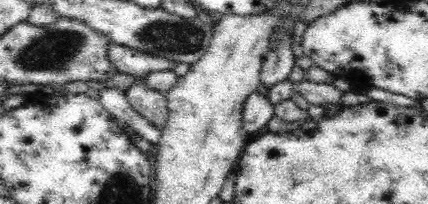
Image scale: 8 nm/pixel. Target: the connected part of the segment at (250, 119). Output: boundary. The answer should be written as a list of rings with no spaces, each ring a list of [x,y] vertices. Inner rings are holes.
[[[255,90],[247,96],[242,109],[242,129],[246,136],[263,129],[274,116],[274,105],[263,90]]]

